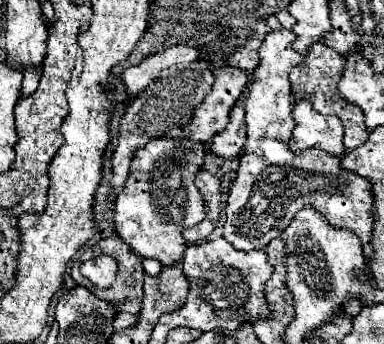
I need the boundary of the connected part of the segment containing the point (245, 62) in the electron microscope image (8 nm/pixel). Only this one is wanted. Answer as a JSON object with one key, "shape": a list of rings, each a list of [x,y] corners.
{"shape":[[[258,21],[256,23],[256,31],[252,33],[252,39],[248,39],[246,47],[240,47],[236,53],[232,53],[226,63],[230,67],[238,67],[244,71],[252,71],[258,67],[258,49],[264,41],[264,37],[270,33],[270,27],[266,21]]]}

